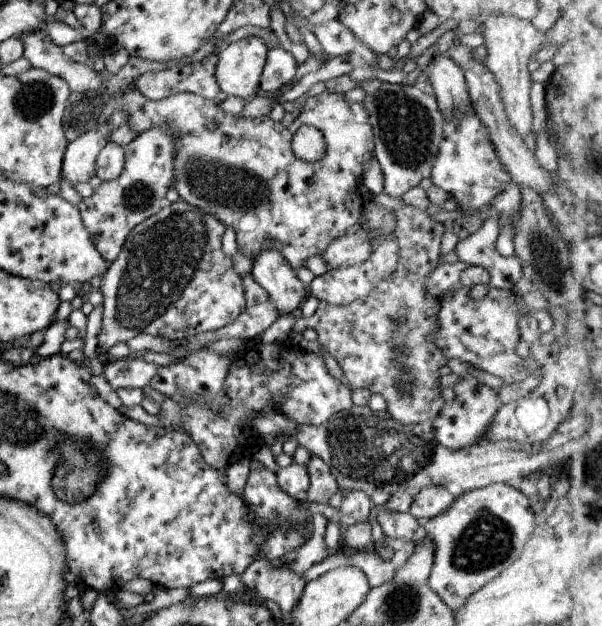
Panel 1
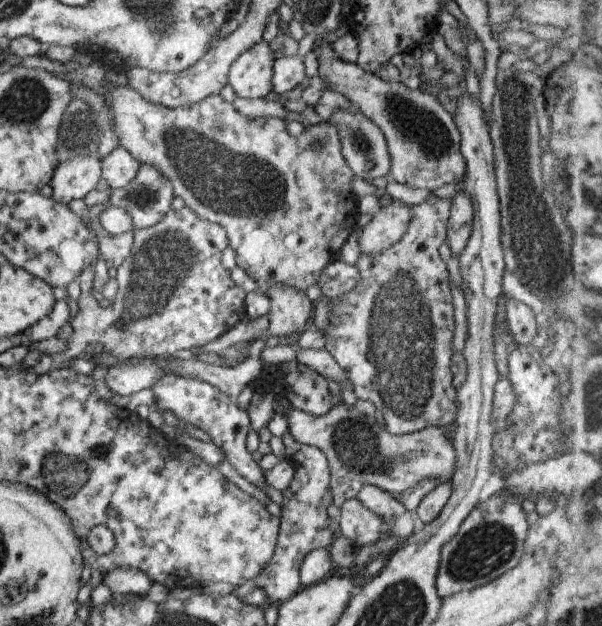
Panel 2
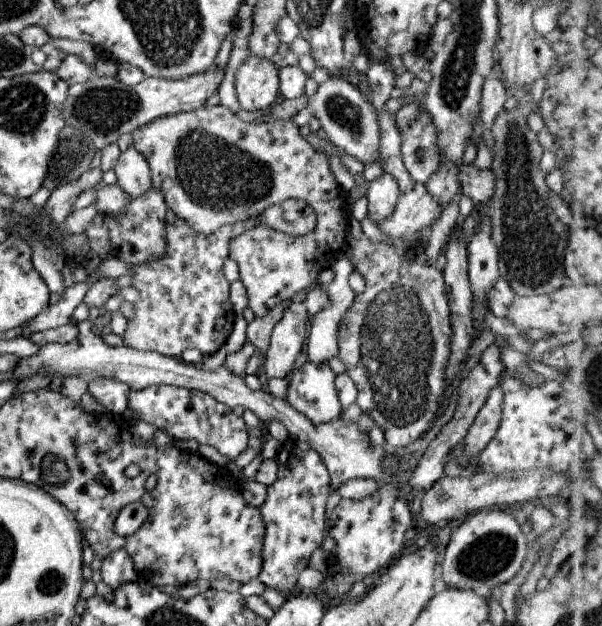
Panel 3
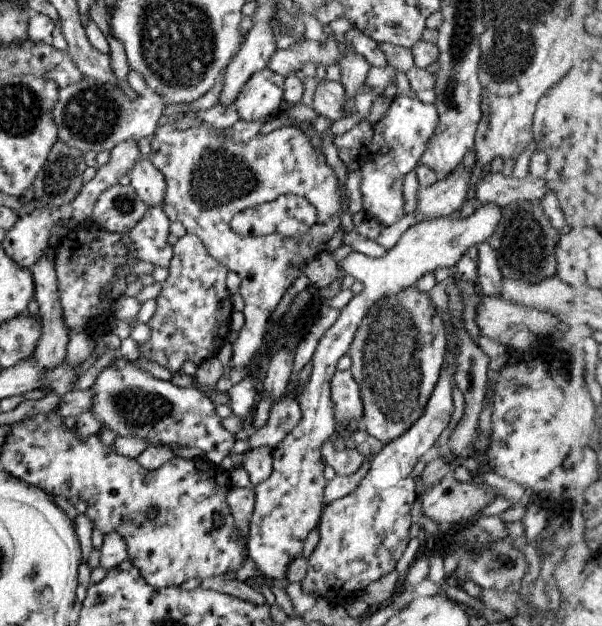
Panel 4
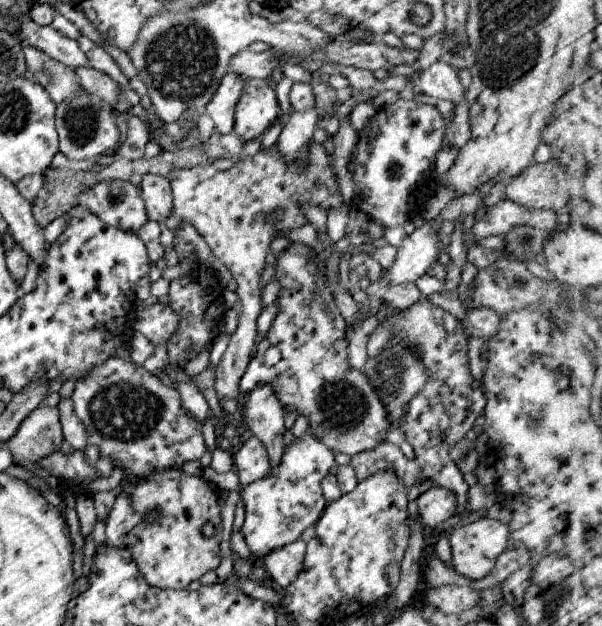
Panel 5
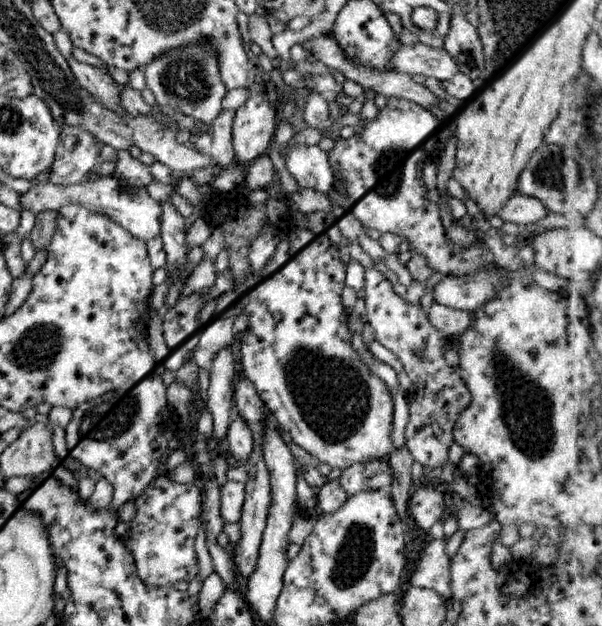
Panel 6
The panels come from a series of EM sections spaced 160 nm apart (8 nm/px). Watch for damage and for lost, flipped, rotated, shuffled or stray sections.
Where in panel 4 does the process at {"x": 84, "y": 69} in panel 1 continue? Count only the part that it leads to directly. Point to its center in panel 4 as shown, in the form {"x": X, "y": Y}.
{"x": 208, "y": 179}

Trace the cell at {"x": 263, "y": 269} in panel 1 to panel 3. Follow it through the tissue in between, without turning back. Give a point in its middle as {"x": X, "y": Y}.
{"x": 286, "y": 338}

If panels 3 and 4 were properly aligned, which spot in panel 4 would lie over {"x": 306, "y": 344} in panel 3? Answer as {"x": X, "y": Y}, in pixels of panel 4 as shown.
{"x": 306, "y": 344}

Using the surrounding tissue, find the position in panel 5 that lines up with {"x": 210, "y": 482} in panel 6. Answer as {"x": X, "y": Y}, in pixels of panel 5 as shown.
{"x": 216, "y": 488}

